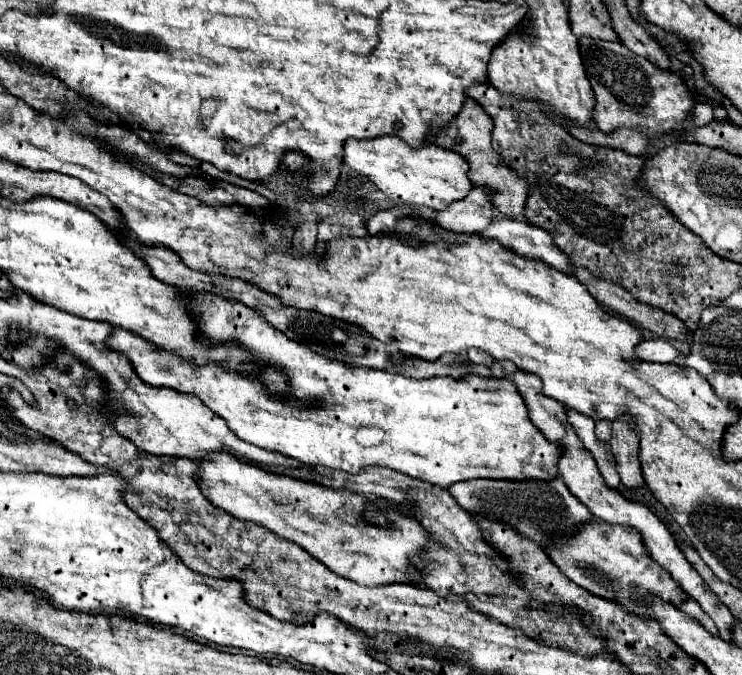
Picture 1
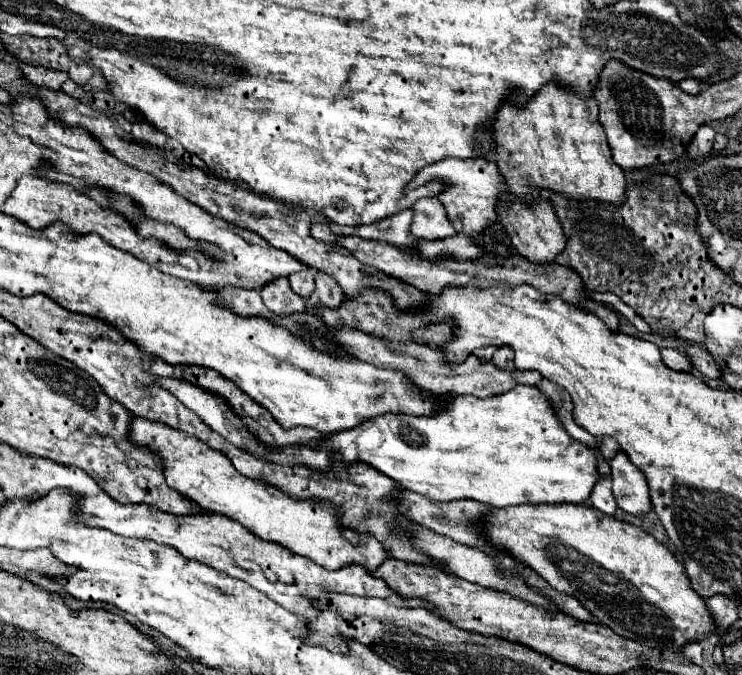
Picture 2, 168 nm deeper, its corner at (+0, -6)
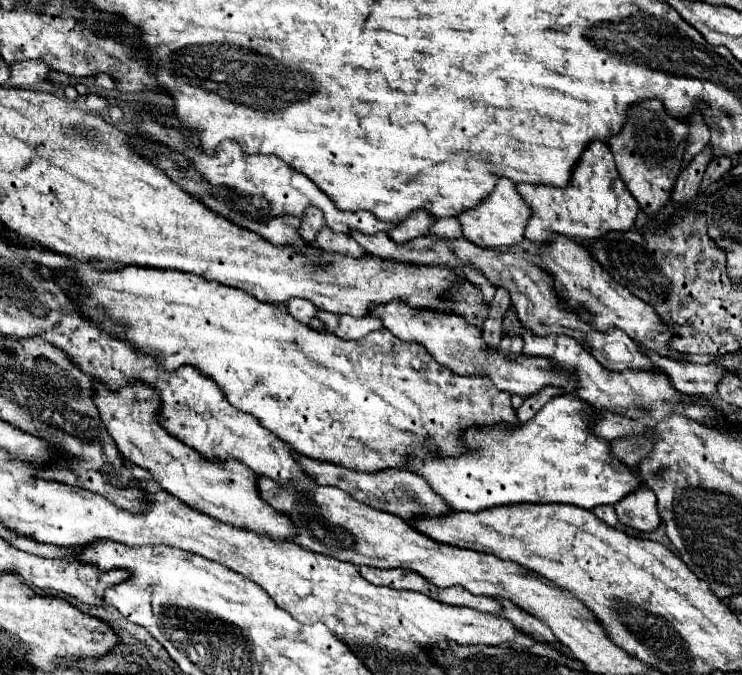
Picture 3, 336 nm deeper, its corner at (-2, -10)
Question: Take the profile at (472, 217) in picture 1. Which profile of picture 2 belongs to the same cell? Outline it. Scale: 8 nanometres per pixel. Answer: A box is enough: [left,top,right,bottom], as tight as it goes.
[411,198,457,240]

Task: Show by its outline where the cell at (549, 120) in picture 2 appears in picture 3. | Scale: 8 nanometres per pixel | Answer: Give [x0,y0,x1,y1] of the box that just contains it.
[517,140,639,242]

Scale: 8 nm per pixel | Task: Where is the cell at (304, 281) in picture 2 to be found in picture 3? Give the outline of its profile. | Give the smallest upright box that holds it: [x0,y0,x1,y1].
[287,298,317,324]

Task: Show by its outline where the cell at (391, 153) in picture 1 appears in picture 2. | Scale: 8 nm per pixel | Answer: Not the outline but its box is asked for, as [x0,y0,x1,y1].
[407,158,507,234]

